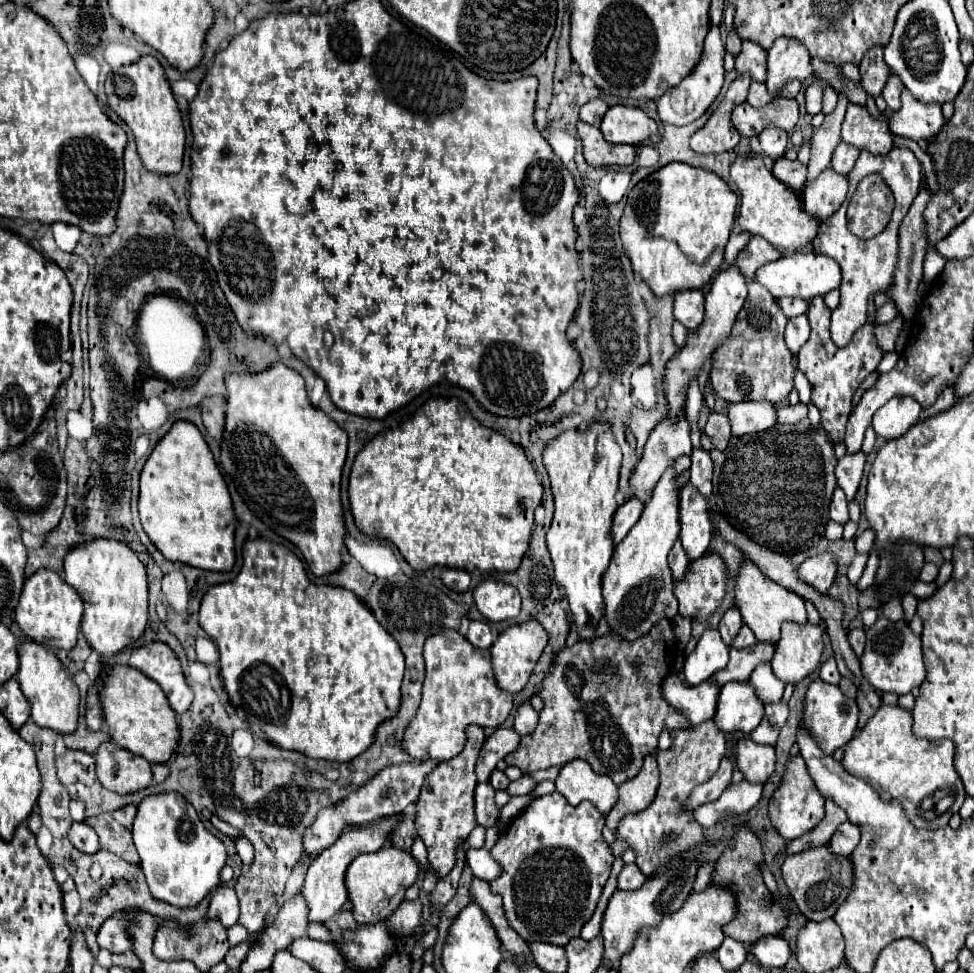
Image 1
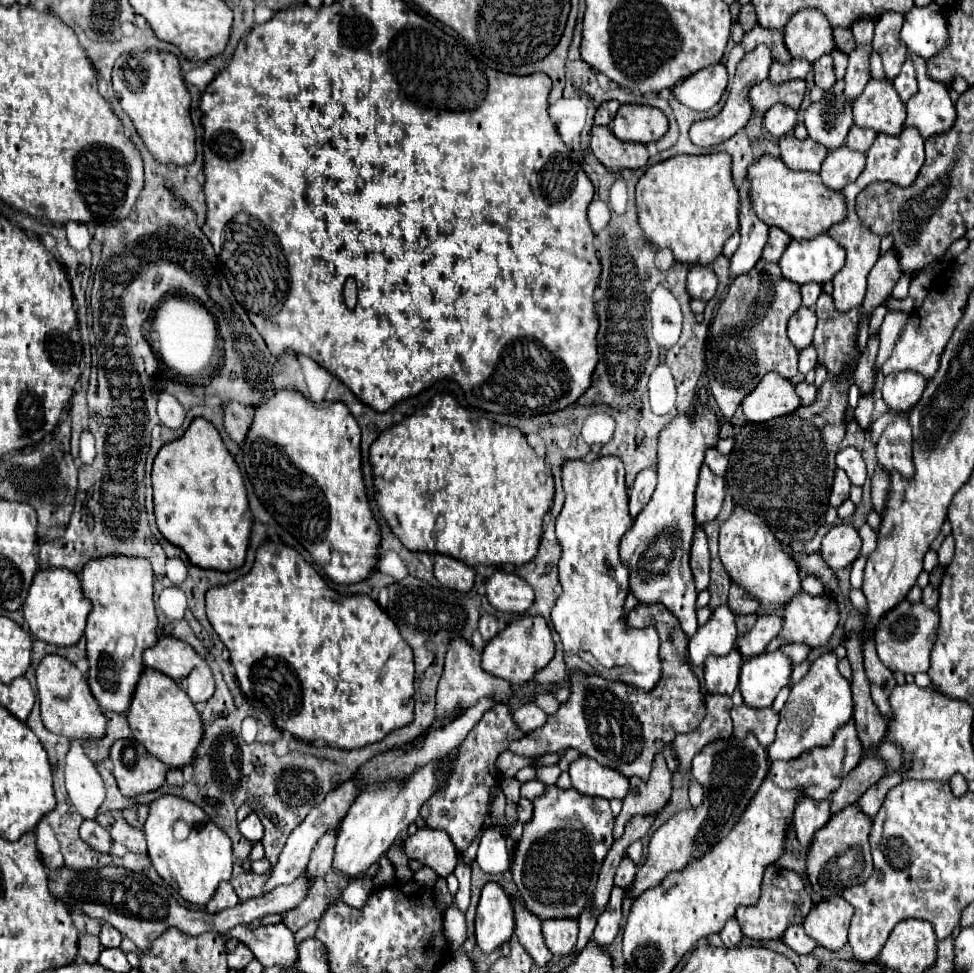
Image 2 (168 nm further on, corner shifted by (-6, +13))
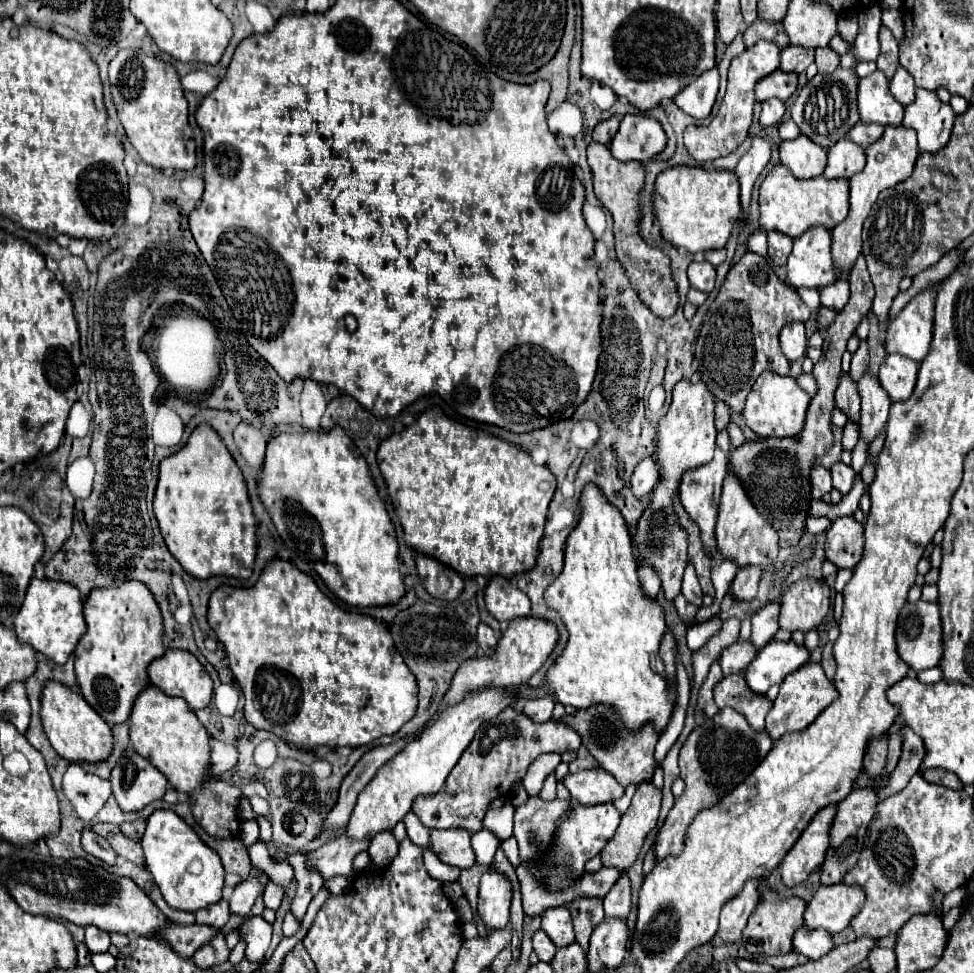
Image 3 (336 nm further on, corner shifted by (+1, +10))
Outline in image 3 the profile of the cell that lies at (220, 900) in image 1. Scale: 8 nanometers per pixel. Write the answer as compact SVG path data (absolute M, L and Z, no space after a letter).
M222 899L220 903L212 905L212 907L204 907L204 911L196 911L196 923L198 925L210 925L214 929L222 929L228 923L230 915L228 915L228 901Z

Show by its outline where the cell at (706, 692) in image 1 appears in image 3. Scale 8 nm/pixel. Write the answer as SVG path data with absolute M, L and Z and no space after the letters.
M736 641L734 645L730 645L724 653L722 659L718 661L724 675L732 675L738 673L738 669L748 669L748 665L754 661L754 657L758 655L758 649L752 645L752 641Z

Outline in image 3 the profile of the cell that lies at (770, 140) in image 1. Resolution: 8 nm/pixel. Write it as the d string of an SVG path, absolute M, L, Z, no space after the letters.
M776 97L772 99L766 99L762 103L762 113L760 113L760 123L762 127L770 127L770 125L776 125L782 121L782 115L784 115L784 103Z

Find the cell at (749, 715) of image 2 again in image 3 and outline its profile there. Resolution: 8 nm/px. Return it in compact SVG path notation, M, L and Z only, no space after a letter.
M730 675L716 683L714 699L720 709L728 705L740 711L748 719L748 723L756 727L756 731L764 729L764 719L772 709L772 701L766 695L756 695L754 691L750 691L744 675Z

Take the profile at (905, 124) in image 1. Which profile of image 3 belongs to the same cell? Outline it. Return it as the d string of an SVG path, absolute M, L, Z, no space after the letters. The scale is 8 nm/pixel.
M918 89L916 101L906 105L902 125L916 131L922 153L938 153L950 139L954 117L952 107L942 103L936 93Z

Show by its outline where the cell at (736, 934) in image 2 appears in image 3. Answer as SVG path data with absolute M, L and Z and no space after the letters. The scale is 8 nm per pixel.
M748 879L740 893L722 905L718 935L724 941L738 941L742 937L742 929L746 927L748 917L756 909L756 903L760 899L760 881L762 879Z

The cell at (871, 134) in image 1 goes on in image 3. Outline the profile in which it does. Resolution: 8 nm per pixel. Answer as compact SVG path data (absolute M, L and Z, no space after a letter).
M882 71L860 79L858 87L858 107L860 121L878 125L900 125L904 117L904 107L892 97L888 89L888 79Z

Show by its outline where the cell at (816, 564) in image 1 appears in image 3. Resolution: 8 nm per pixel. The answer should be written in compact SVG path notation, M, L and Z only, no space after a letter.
M838 517L826 533L826 559L840 569L854 569L864 555L864 527L854 517Z

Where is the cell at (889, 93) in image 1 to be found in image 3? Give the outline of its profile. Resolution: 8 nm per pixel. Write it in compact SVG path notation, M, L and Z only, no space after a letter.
M898 67L896 75L890 79L890 91L892 91L892 95L894 95L902 105L912 103L914 97L916 97L916 85L914 85L912 75L908 75L908 71L904 71L902 67Z

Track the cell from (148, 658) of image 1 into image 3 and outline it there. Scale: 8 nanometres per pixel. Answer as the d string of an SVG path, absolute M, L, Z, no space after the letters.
M168 649L148 667L150 683L170 697L182 697L190 709L204 709L212 699L212 679L188 651Z

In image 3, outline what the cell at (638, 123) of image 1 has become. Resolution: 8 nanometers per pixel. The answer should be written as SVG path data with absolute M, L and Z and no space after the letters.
M626 115L620 123L616 139L610 143L610 151L618 161L646 163L662 153L666 147L666 133L662 125L644 115Z

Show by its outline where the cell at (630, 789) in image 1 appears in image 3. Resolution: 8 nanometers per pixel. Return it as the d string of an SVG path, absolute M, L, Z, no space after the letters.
M644 781L638 787L638 791L634 793L628 811L622 815L622 823L620 823L616 835L600 851L604 867L614 867L618 871L626 871L626 869L630 869L634 865L634 861L640 855L640 849L644 845L646 835L656 827L656 819L658 819L658 813L660 813L660 803L662 803L662 793L650 781Z

